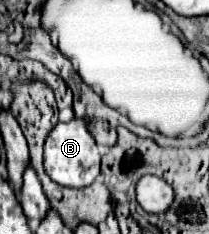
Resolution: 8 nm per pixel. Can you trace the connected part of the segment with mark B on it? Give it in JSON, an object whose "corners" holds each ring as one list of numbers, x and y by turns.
{"corners":[[73,118,67,124,59,122,51,130,51,134,45,142,45,172,53,182,57,182,61,186,69,186,69,188,91,186,93,180,99,176,99,166,101,166,101,156,97,152,95,140,89,134,83,120]]}

